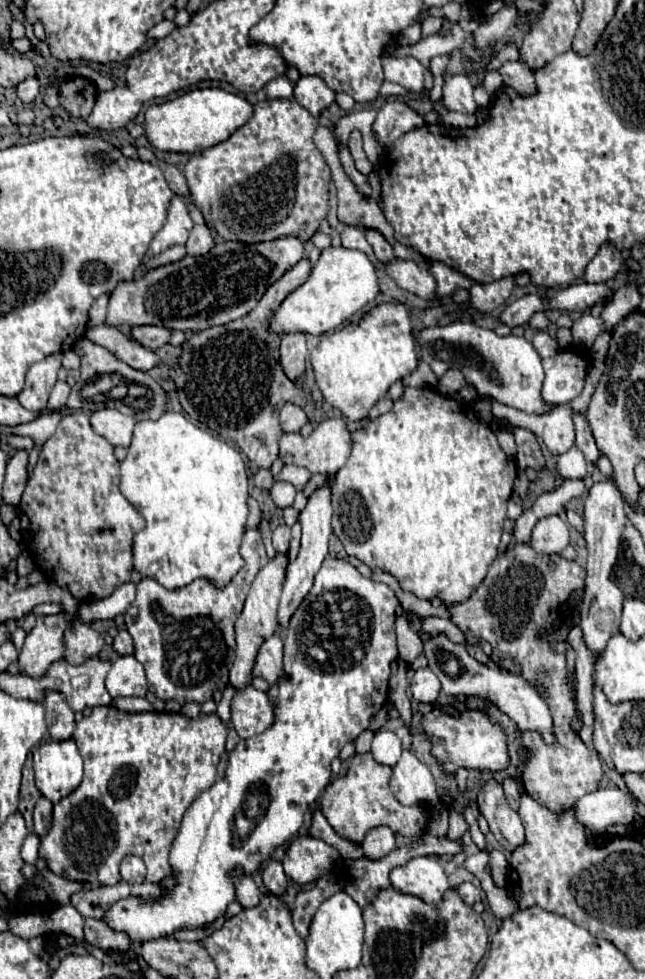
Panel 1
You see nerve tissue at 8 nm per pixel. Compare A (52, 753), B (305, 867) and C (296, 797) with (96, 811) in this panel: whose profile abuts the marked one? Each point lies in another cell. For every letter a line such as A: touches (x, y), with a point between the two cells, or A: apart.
A: touches (82, 775)
B: apart
C: touches (178, 829)

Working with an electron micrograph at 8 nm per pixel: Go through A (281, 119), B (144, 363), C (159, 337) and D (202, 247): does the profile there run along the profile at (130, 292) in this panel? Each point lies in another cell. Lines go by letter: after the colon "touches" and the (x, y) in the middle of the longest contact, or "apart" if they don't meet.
A: touches (265, 241)
B: touches (113, 326)
C: touches (151, 324)
D: touches (206, 253)

